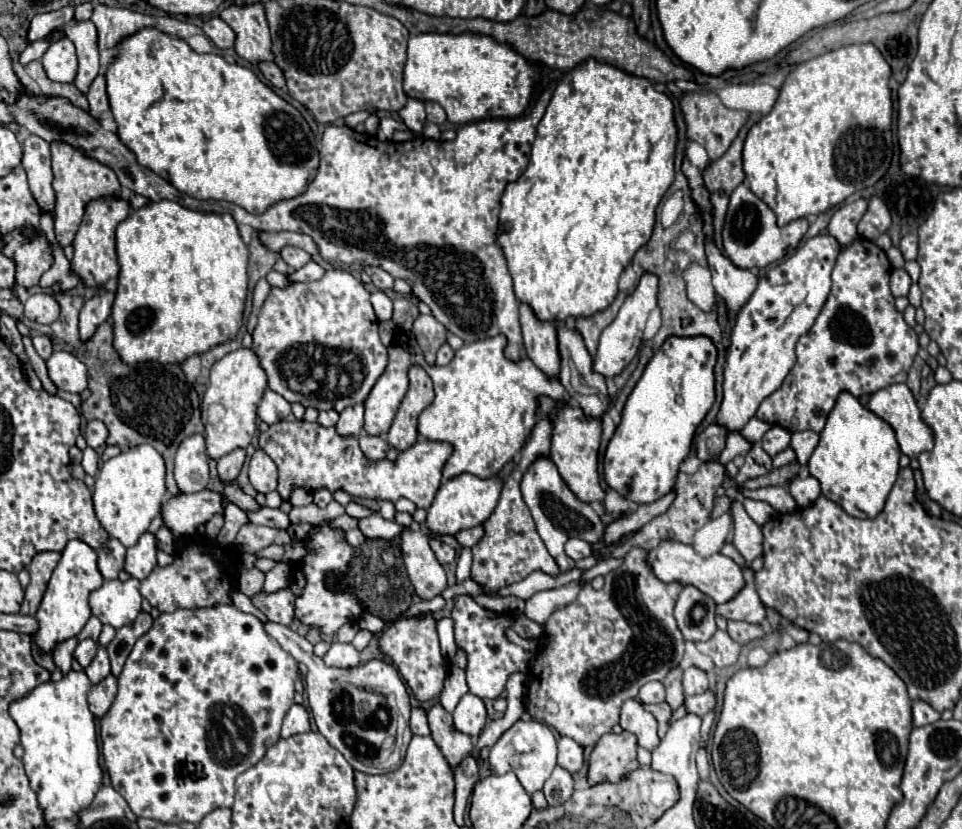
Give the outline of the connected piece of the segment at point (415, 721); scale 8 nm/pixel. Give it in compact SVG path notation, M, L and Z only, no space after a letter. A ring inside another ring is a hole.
M414 708L414 710L412 710L412 716L410 716L410 730L412 730L412 734L418 734L418 736L430 736L426 712L424 712L422 708Z

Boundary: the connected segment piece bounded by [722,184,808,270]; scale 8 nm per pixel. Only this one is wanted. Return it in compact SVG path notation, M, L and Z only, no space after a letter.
M740 184L730 196L730 204L728 204L728 212L722 228L722 248L724 248L724 254L730 258L730 262L734 262L734 266L738 268L744 268L744 270L766 268L782 260L792 250L796 250L806 230L808 230L808 222L804 218L794 220L784 228L780 228L776 224L774 212L746 184Z

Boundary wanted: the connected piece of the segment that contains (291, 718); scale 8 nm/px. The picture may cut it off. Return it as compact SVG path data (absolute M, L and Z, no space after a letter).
M294 704L286 718L284 718L284 724L282 724L282 738L288 738L288 736L294 736L294 734L302 734L302 732L308 732L310 730L310 716L306 712L304 706L300 704Z

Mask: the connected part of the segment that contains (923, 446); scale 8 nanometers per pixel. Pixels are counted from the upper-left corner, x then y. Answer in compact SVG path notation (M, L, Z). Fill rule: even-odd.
M892 384L888 388L882 388L878 390L876 394L870 396L868 400L868 408L880 416L882 420L886 420L894 432L896 432L896 438L898 438L898 444L900 444L900 450L910 456L910 458L918 458L918 454L926 452L926 450L932 450L934 448L934 436L932 436L932 430L930 426L926 426L926 422L922 422L922 416L920 416L920 408L916 406L916 400L910 392L910 388L906 384Z

